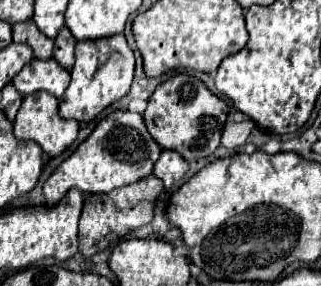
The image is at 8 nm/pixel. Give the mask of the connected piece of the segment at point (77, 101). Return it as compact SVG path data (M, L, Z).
M113 35L113 39L97 39L97 43L77 43L71 83L59 101L61 117L93 121L105 107L109 107L129 91L133 69L135 57L125 41L125 35Z

